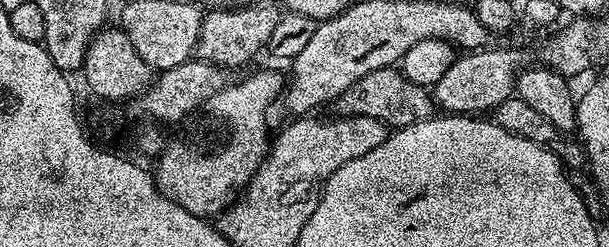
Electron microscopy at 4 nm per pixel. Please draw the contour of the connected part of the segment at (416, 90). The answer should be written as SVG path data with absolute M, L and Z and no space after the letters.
M390 66L371 70L371 74L363 74L335 101L342 117L347 116L376 116L390 129L406 128L420 120L427 120L434 115L435 105L430 89L411 82L396 67Z

